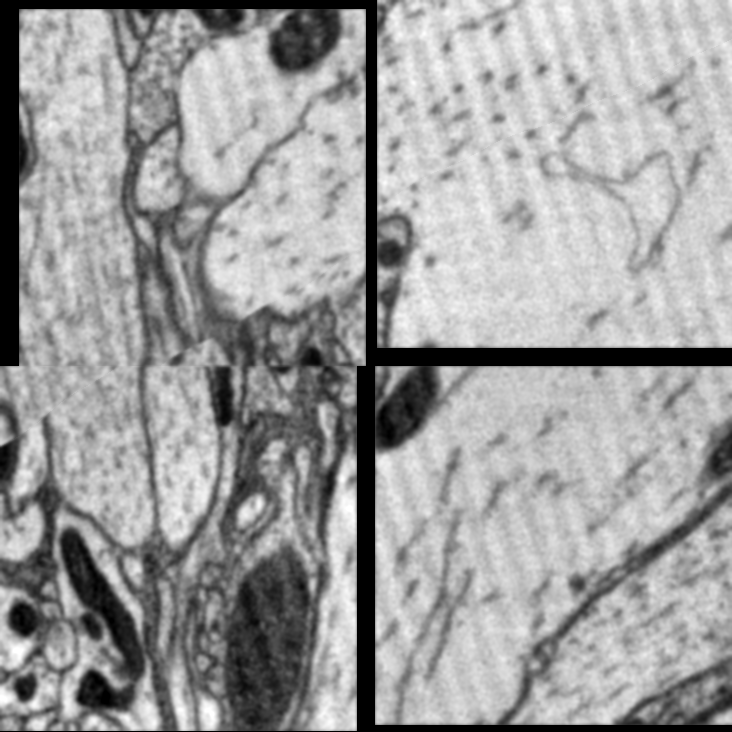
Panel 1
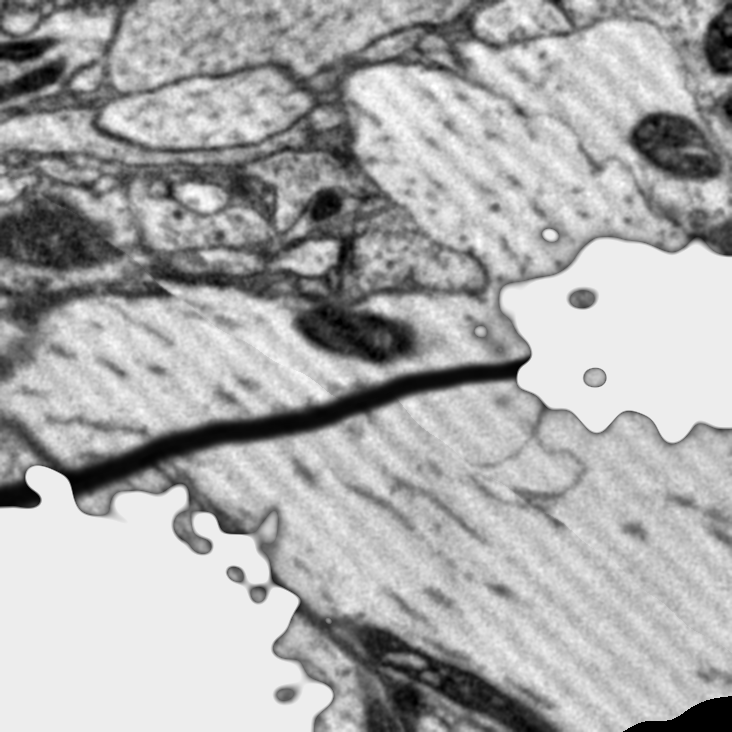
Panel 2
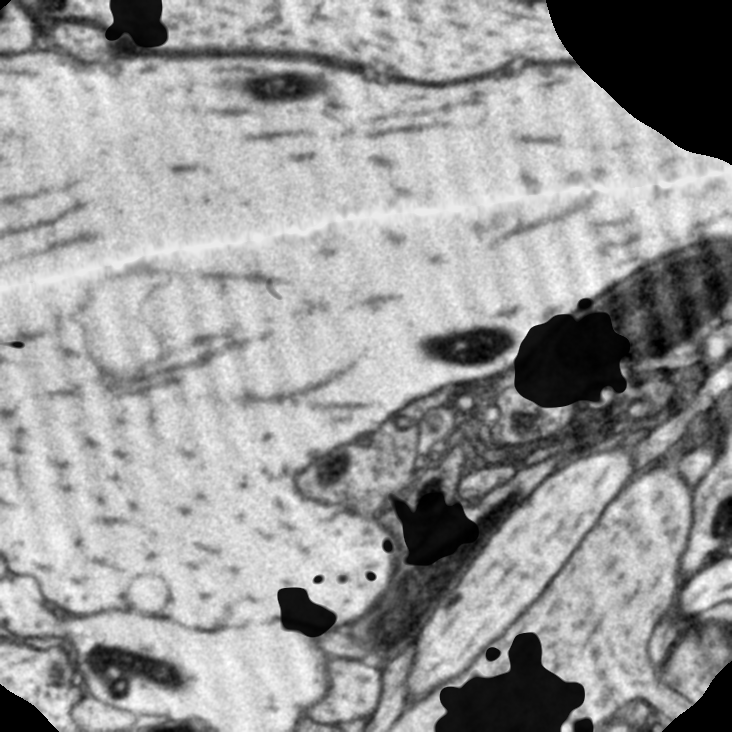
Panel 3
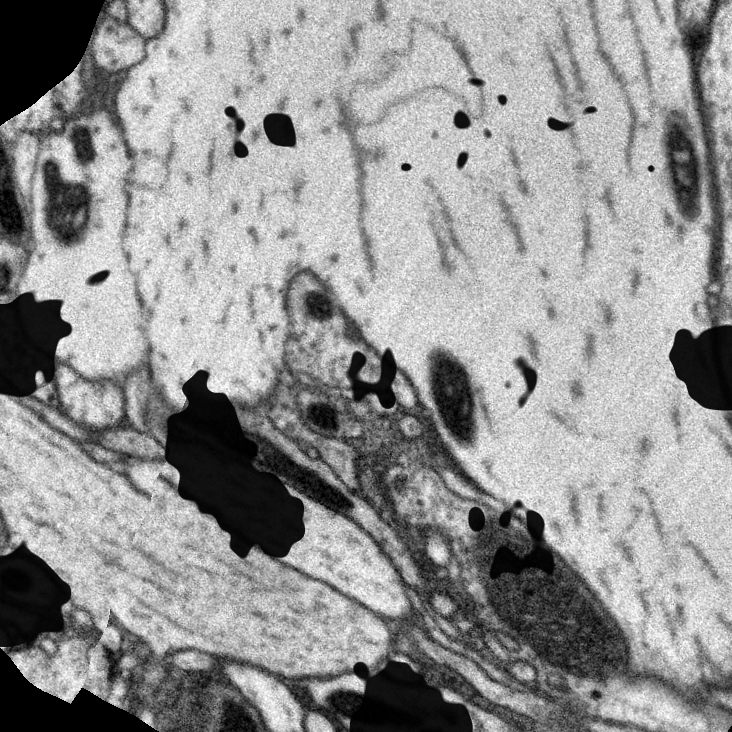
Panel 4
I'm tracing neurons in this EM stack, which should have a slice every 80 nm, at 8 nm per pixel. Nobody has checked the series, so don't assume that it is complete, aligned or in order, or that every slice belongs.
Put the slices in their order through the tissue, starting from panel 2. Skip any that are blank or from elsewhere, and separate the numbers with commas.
2, 1, 4, 3

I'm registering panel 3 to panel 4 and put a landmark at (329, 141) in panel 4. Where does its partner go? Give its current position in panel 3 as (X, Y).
(168, 423)

